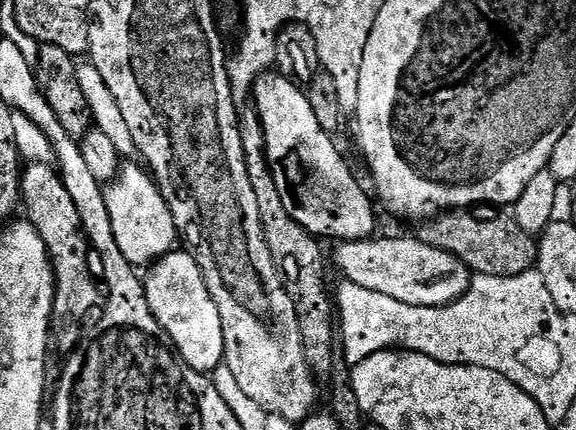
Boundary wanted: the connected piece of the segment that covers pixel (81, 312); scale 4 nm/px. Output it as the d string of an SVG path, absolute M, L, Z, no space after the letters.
M30 163L21 174L21 199L24 215L30 224L39 230L49 251L49 261L53 263L53 273L57 279L57 293L53 303L51 340L61 354L74 352L83 339L81 327L93 312L93 307L102 299L103 292L99 280L89 269L91 245L81 227L79 210L67 194L67 186L61 181L61 173L50 164Z

